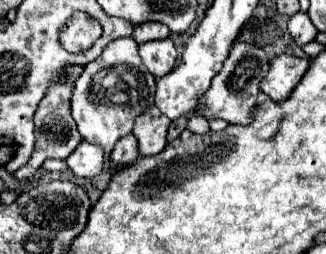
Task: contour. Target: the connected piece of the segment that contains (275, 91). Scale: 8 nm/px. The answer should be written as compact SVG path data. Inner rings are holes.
M279 55L271 59L271 69L263 79L261 91L267 93L275 103L283 103L297 87L307 69L309 69L307 59L299 59L293 55Z

